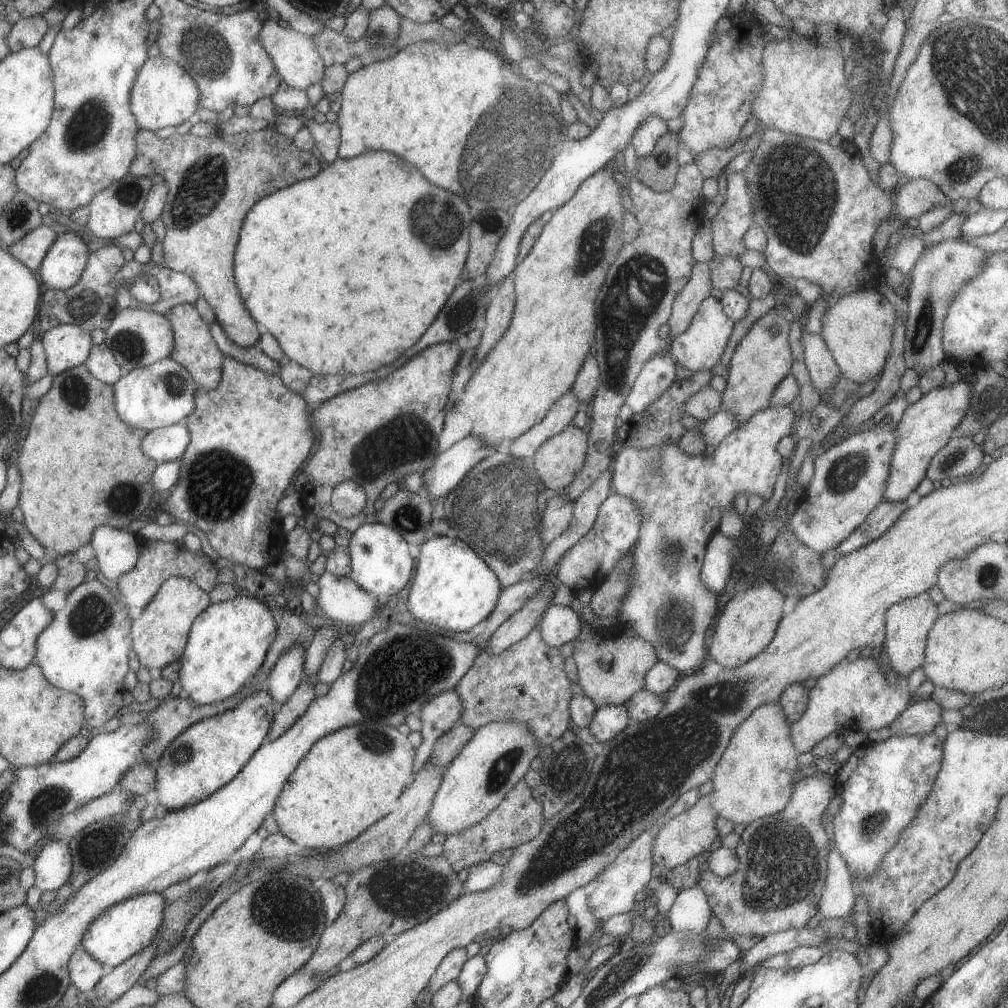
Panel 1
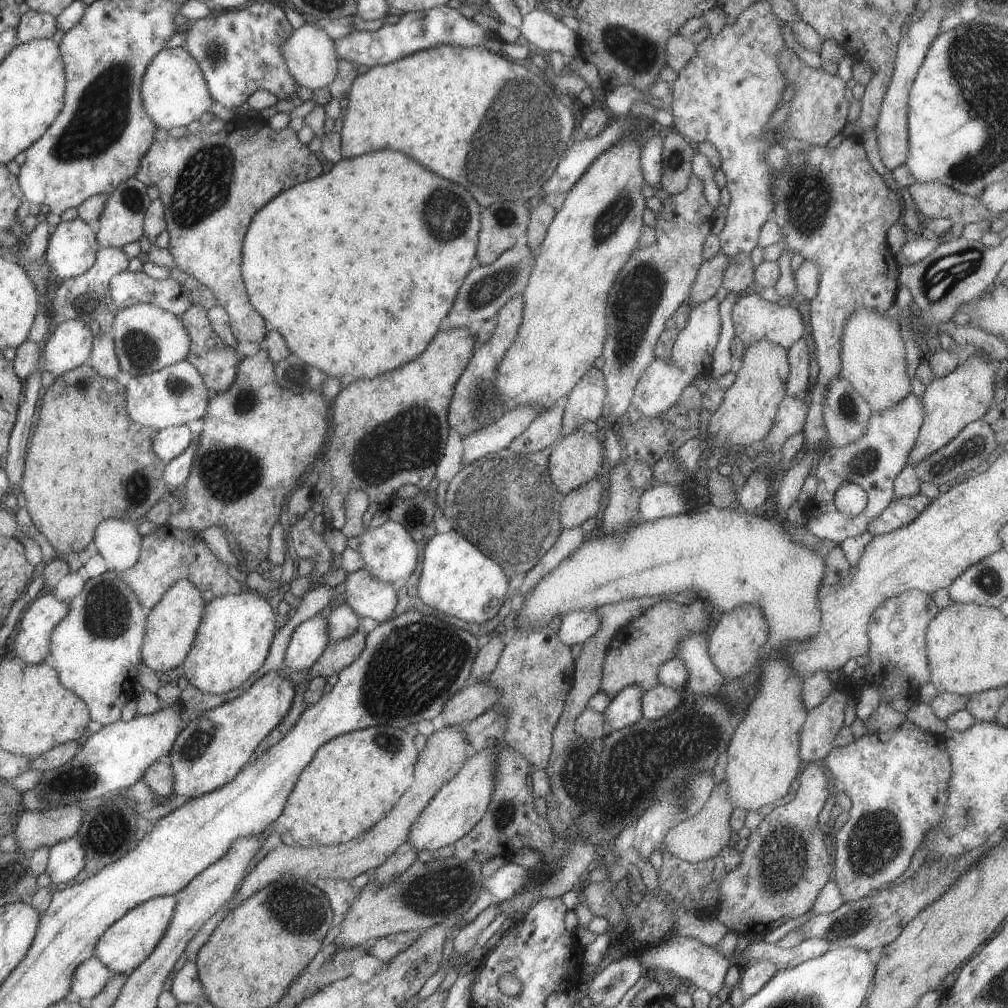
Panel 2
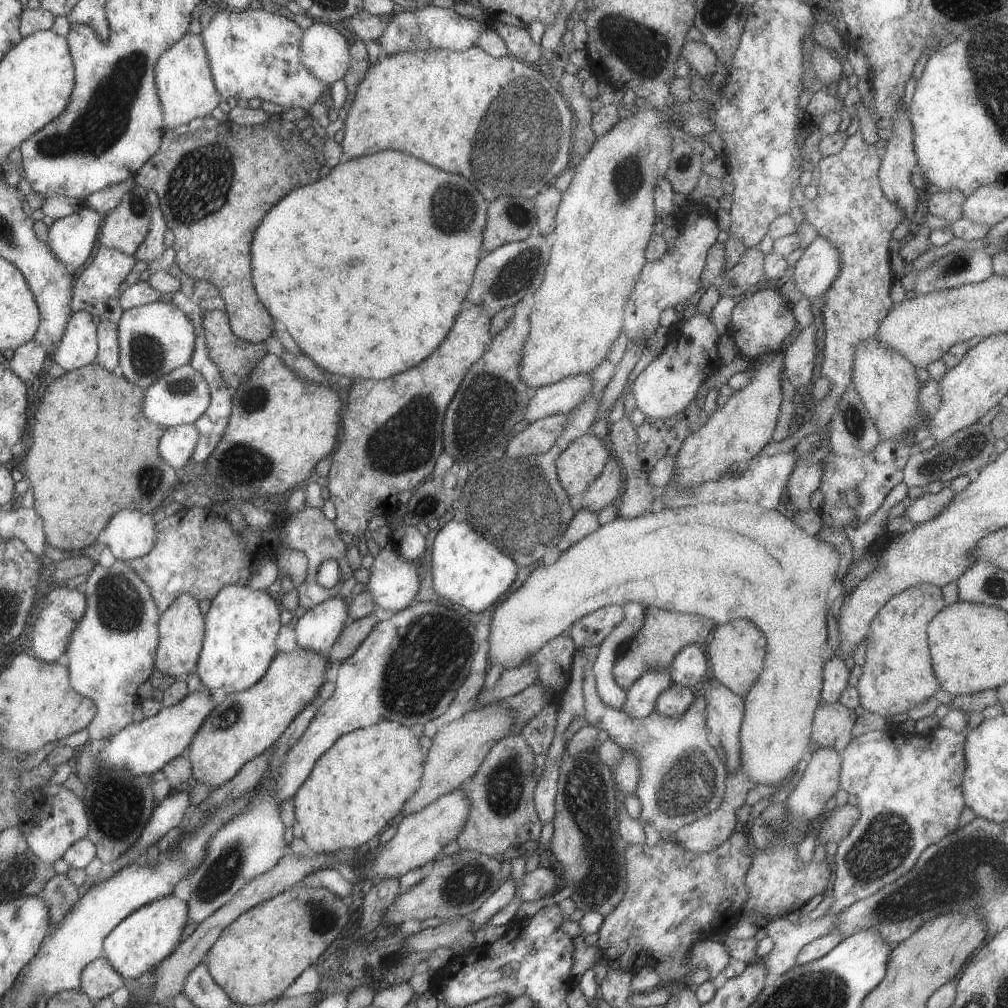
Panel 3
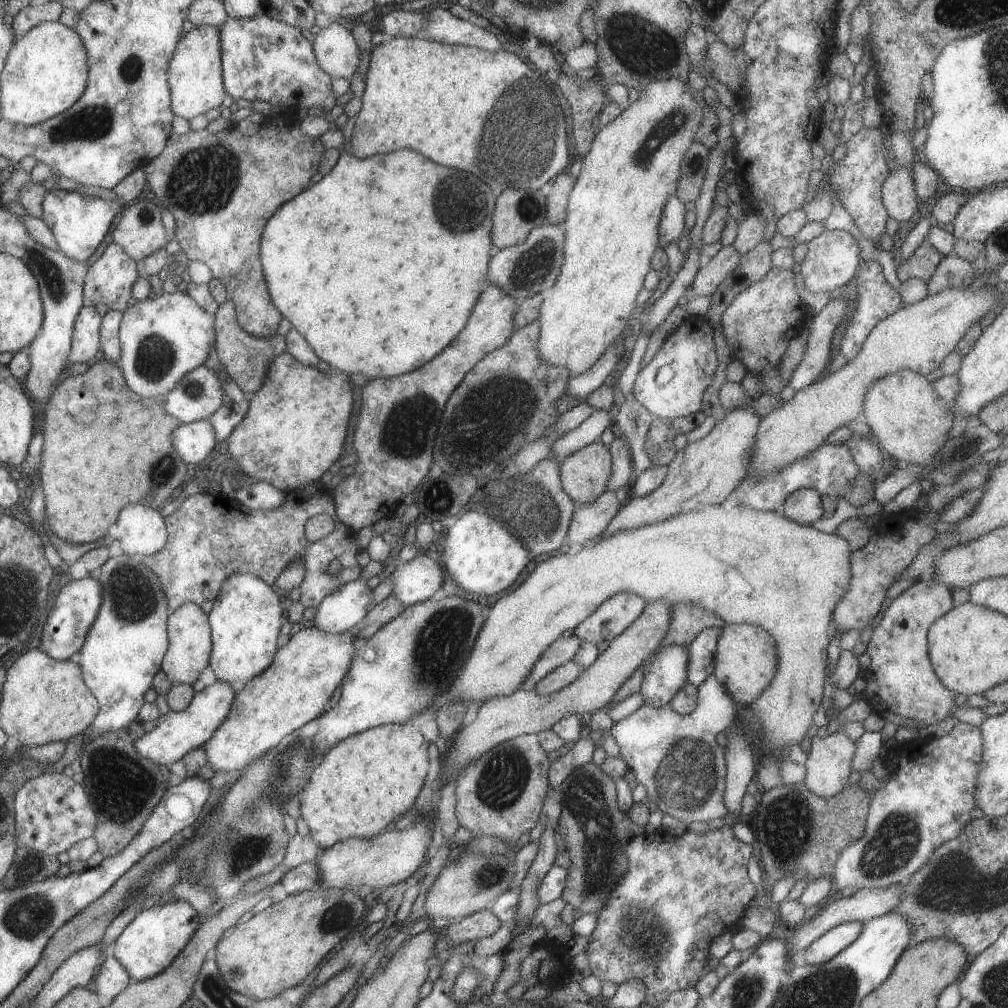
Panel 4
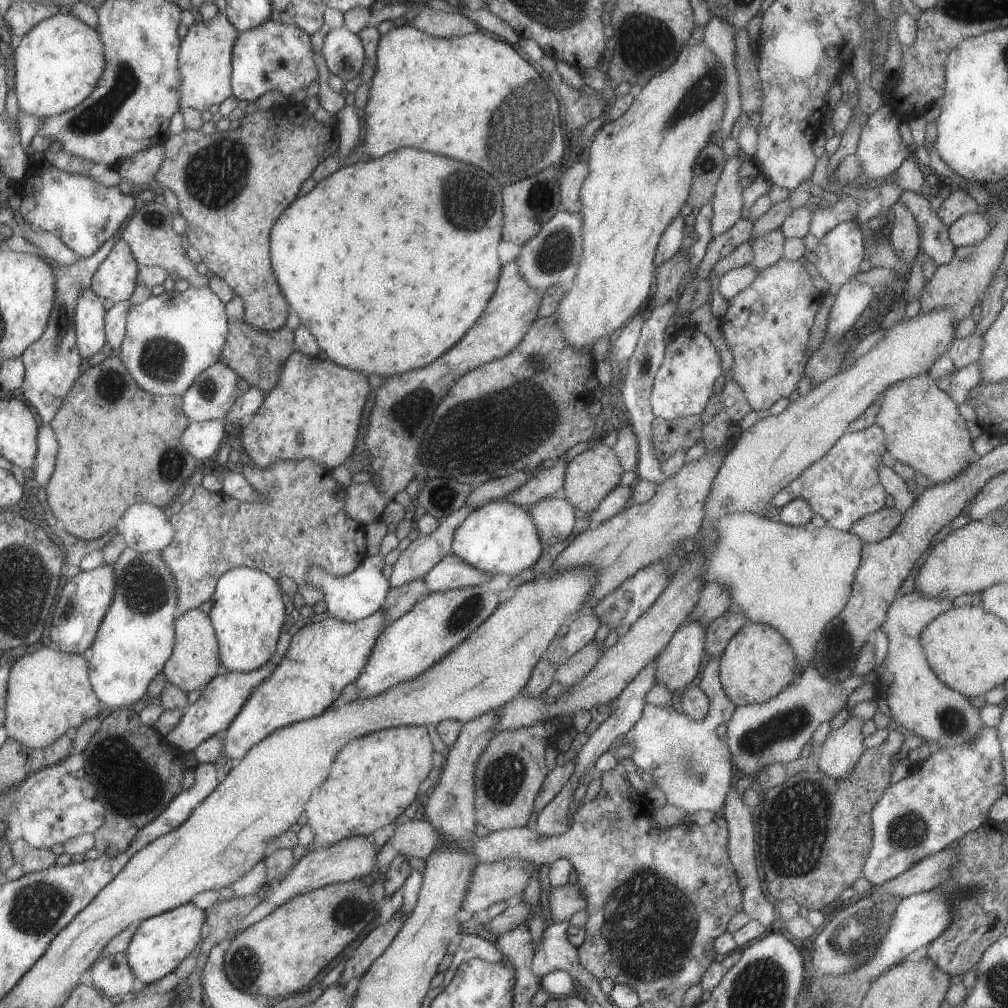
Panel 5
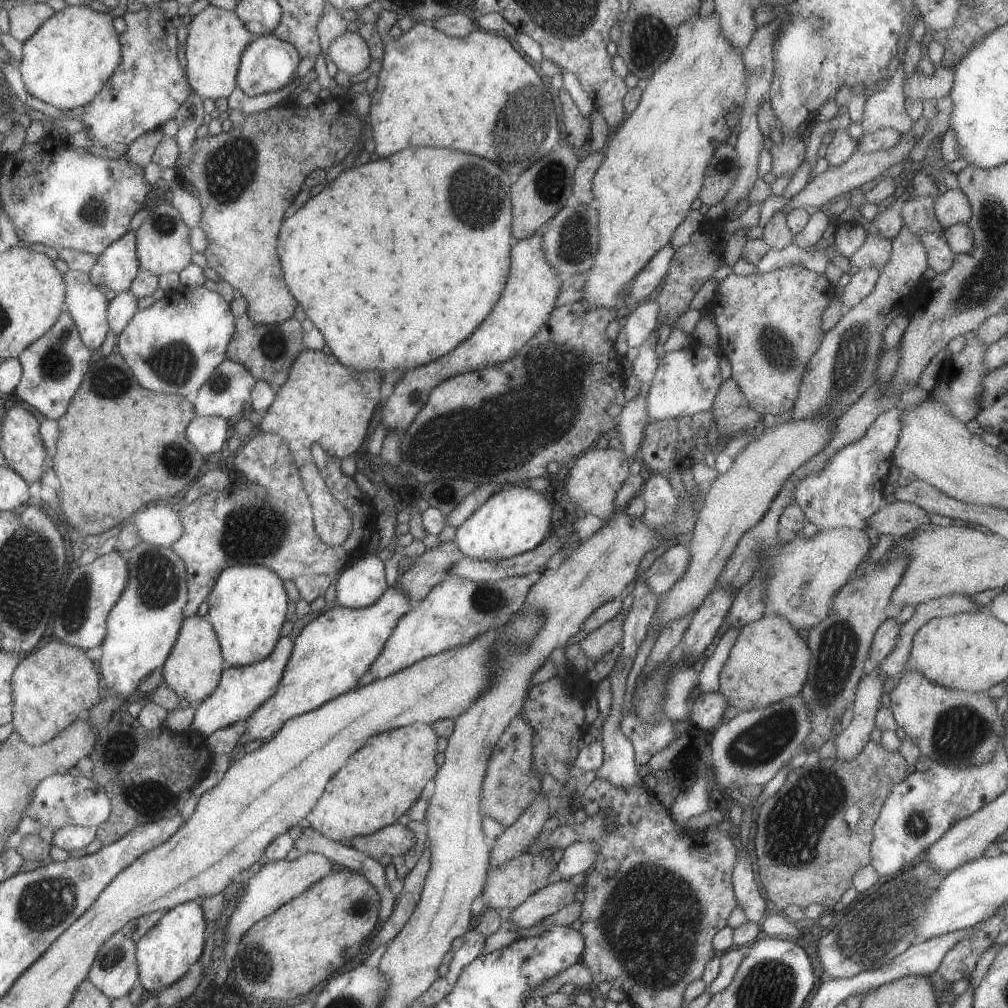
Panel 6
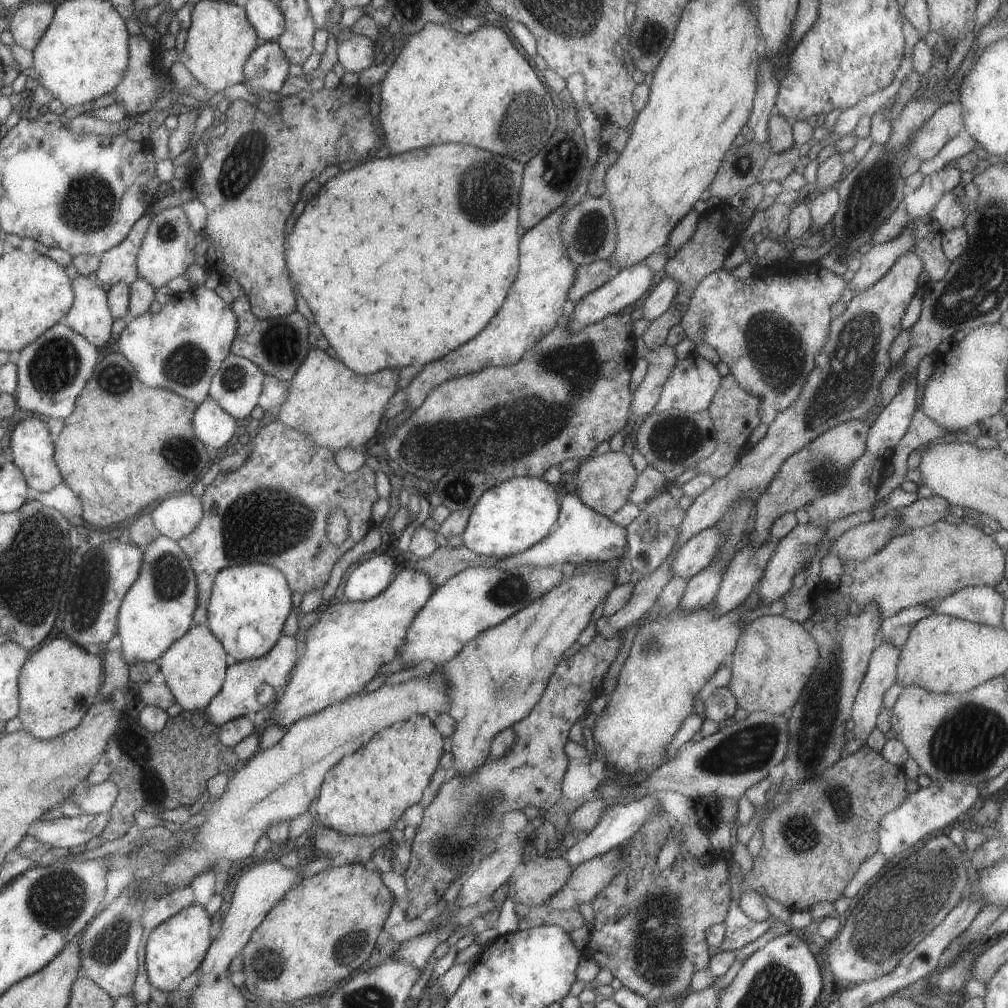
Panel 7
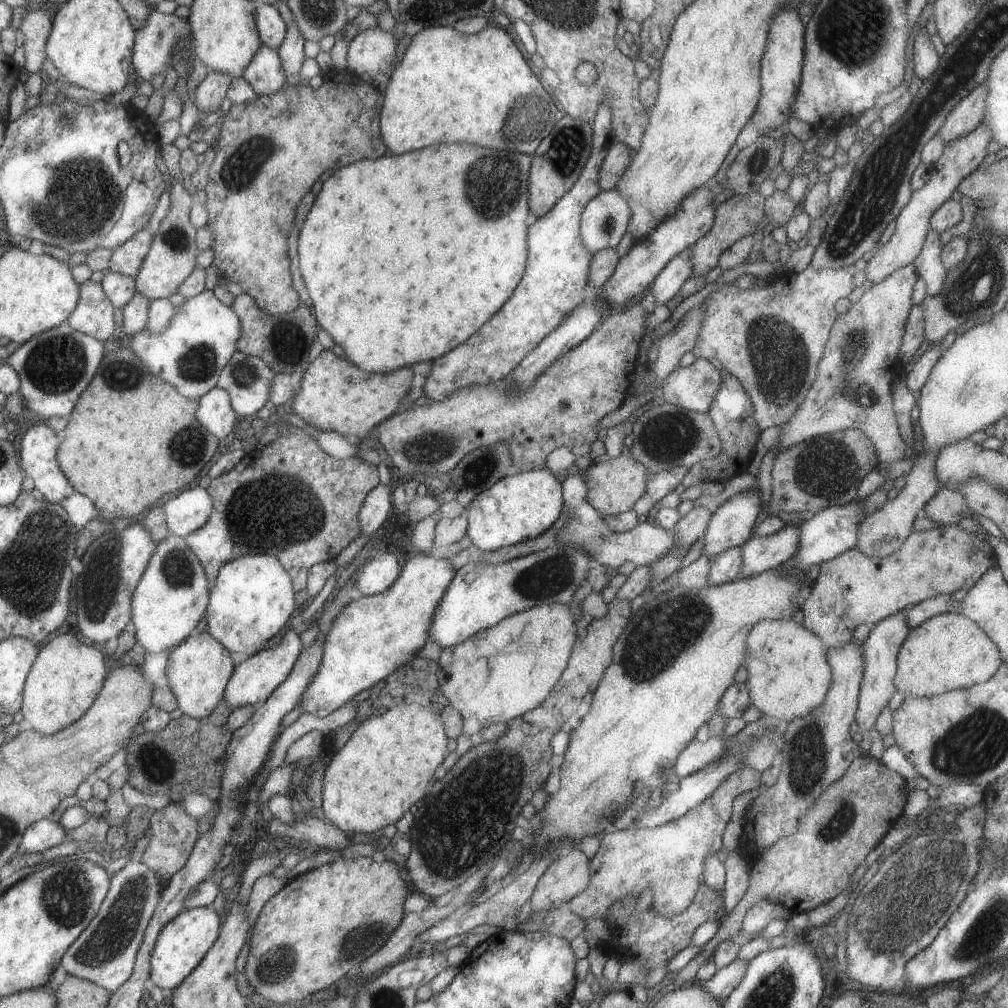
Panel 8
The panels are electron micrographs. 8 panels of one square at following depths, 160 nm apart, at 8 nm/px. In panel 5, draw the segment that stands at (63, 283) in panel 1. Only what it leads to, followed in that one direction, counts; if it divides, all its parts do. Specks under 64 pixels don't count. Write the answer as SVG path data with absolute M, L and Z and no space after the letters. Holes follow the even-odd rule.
M43 156L31 158L22 180L16 183L15 194L21 197L19 214L30 227L40 225L43 230L55 231L55 235L59 237L59 240L77 254L79 258L91 256L117 230L123 228L123 225L133 216L137 209L138 200L134 194L123 194L116 186L99 185L89 176L67 173L53 165L43 168L42 158ZM27 184L30 186L30 190L21 195L22 187Z

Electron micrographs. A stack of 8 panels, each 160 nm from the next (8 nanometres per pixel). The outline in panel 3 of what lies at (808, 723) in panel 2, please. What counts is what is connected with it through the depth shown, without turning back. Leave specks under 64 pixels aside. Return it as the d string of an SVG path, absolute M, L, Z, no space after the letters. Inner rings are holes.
M838 700L820 702L814 712L810 742L815 742L815 748L827 747L837 752L843 750L851 740L856 717L853 709L843 706Z

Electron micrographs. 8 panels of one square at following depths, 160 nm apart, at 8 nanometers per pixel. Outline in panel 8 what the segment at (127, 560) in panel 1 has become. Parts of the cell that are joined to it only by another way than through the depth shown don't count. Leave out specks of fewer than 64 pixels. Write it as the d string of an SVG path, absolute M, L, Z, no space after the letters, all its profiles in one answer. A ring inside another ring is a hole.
M199 485L186 487L167 497L162 509L170 534L184 537L197 530L209 518L212 498Z

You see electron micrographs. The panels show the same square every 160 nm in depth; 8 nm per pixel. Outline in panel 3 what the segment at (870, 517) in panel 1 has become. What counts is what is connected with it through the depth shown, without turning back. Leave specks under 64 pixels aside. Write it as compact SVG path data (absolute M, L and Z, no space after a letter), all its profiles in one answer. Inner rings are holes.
M950 487L942 488L937 493L924 491L920 497L910 502L903 514L918 525L937 516L955 495Z

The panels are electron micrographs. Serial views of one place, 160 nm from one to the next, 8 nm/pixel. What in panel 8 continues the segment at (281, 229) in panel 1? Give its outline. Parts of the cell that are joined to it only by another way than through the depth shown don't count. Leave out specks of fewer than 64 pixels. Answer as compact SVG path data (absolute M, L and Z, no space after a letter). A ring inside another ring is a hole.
M439 144L401 156L361 160L335 170L323 182L299 232L299 270L309 292L312 302L310 310L317 324L335 344L343 348L346 359L351 364L368 373L385 374L401 367L409 367L415 362L439 358L465 342L503 306L519 284L526 265L527 227L532 220L528 209L529 162L531 158L519 152L499 152L469 144Z

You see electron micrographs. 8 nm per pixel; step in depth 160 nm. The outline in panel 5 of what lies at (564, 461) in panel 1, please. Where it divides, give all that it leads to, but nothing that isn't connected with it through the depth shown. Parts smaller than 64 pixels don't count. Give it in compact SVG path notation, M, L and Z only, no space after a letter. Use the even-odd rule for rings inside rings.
M600 439L566 464L560 494L572 507L589 514L599 506L606 494L620 484L622 474L623 470L613 449L605 446Z

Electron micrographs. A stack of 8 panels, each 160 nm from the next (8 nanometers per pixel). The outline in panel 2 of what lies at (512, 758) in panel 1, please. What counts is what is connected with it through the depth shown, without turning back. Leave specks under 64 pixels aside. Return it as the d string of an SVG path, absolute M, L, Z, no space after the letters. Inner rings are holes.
M496 748L483 749L479 753L471 751L458 773L435 793L427 806L423 807L419 816L409 826L406 838L406 842L414 847L417 853L432 853L437 848L453 844L479 822L493 792Z

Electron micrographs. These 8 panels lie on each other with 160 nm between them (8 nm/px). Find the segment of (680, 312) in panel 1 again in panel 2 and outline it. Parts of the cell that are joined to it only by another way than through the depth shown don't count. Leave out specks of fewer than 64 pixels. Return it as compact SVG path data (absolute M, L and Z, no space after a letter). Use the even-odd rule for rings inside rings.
M723 251L719 252L708 261L703 261L698 268L690 295L687 298L689 309L697 303L705 302L711 297L718 296L721 291L721 281L725 267L729 264L730 257Z

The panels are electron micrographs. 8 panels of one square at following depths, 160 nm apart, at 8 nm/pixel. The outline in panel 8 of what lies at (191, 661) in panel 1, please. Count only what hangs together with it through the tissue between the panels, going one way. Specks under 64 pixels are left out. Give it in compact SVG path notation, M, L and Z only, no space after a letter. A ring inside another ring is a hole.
M255 553L234 558L219 567L215 584L210 590L204 615L208 628L206 631L229 652L240 652L249 657L255 650L265 648L267 640L283 628L287 618L297 607L294 593L289 574L275 557L265 553Z

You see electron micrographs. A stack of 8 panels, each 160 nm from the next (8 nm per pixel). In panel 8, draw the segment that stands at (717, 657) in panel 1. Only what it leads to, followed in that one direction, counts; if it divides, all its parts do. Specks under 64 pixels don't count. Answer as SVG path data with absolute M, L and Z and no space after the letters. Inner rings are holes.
M791 618L763 619L754 624L746 638L748 656L743 664L748 672L745 684L748 688L750 704L753 704L762 716L775 717L782 723L809 714L824 701L826 690L829 690L832 681L832 670L826 659L826 650L819 636L803 625L797 625Z

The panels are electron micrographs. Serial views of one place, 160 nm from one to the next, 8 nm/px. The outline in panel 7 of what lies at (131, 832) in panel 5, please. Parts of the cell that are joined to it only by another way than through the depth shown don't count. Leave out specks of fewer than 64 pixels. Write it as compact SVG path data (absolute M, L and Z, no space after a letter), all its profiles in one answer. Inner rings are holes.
M205 710L189 712L181 711L177 716L168 717L163 730L151 734L139 722L122 720L120 729L108 740L103 757L111 765L111 779L118 790L110 812L109 822L104 826L100 838L103 841L112 841L123 836L129 830L134 830L134 812L144 810L155 814L163 808L169 810L179 805L191 805L206 790L205 783L211 776L224 772L230 774L239 765L233 748L225 746L219 740L219 726L211 722Z

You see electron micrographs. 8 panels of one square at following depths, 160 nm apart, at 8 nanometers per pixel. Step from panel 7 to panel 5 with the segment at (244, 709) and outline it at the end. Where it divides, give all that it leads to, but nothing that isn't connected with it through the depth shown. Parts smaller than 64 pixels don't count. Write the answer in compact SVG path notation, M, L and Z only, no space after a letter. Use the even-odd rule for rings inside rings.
M281 633L271 658L257 670L248 673L227 671L224 675L215 675L201 689L201 694L195 703L183 710L179 722L164 736L168 744L176 746L176 749L181 749L183 752L189 752L210 736L224 732L235 718L235 715L241 710L244 702L249 698L251 691L269 676L270 672L283 658L287 647L290 645L290 638L291 636L288 633Z

